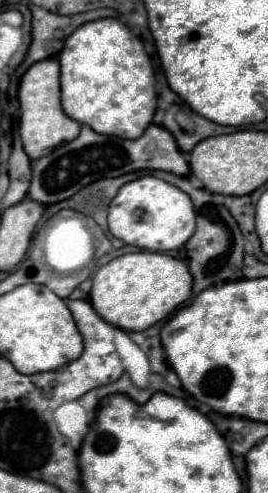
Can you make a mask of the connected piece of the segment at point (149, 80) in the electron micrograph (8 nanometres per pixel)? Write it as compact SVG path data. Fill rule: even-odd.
M117 18L85 22L67 40L59 54L61 106L65 114L99 134L139 138L151 124L157 98L155 76L143 42Z

